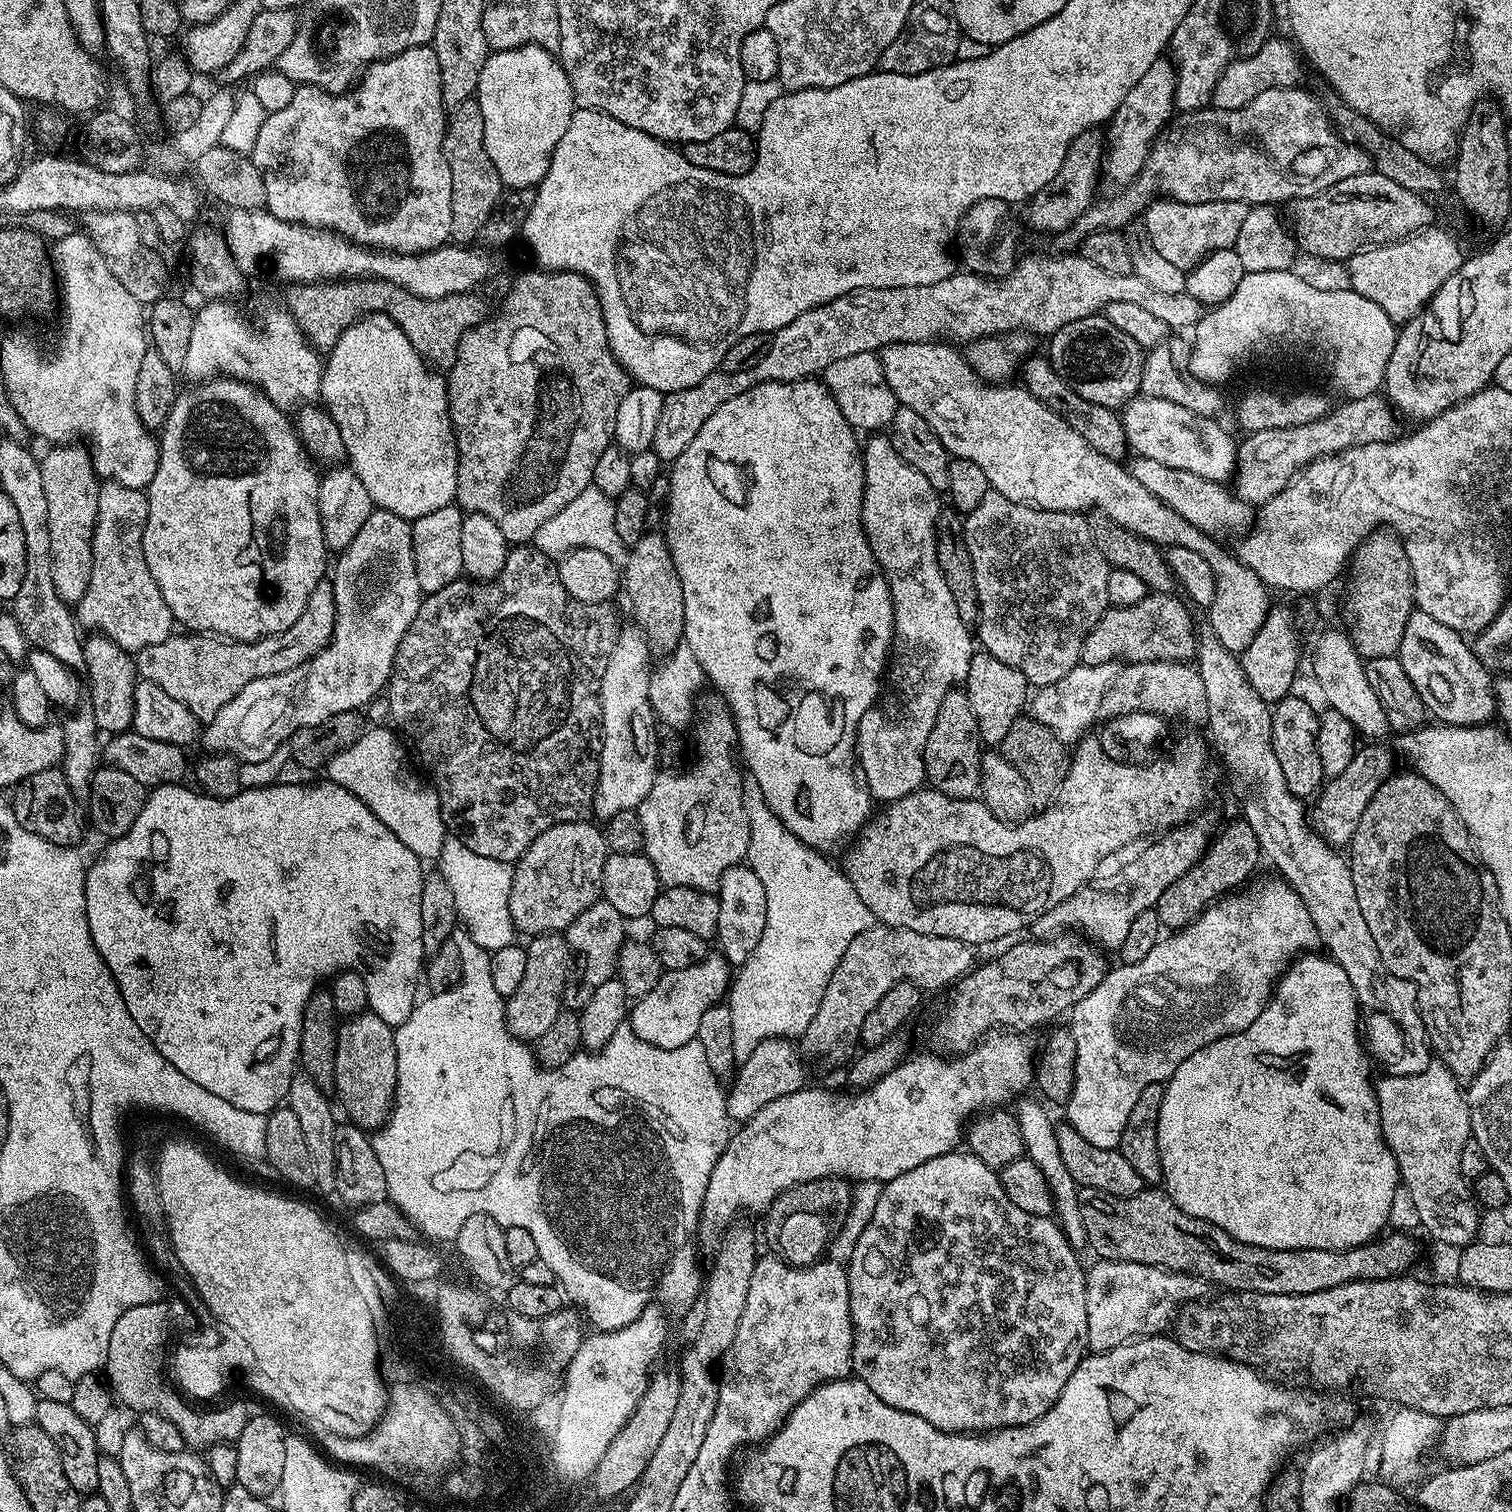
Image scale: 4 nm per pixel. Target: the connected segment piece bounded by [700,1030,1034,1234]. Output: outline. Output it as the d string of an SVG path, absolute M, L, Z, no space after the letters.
M996 1030L991 1034L977 1040L973 1048L969 1048L967 1052L959 1054L944 1055L931 1054L932 1056L916 1056L904 1061L894 1070L890 1070L890 1074L886 1074L879 1082L857 1091L856 1096L835 1096L832 1092L827 1092L824 1088L811 1088L805 1086L800 1088L794 1094L786 1094L782 1098L774 1098L774 1102L766 1102L766 1106L762 1106L762 1110L755 1112L750 1119L743 1121L739 1125L740 1128L731 1133L728 1137L728 1145L726 1150L718 1158L718 1162L714 1166L714 1170L710 1174L710 1182L706 1186L706 1198L704 1205L700 1211L700 1223L703 1231L723 1233L725 1229L733 1223L732 1220L739 1214L740 1208L744 1212L760 1212L767 1213L768 1208L776 1201L786 1190L790 1190L799 1184L805 1184L811 1180L818 1178L826 1178L827 1176L843 1176L852 1182L862 1180L878 1180L887 1182L898 1178L898 1174L906 1174L906 1170L914 1170L914 1166L922 1166L922 1162L930 1162L930 1158L938 1158L942 1154L953 1151L957 1147L956 1144L961 1143L962 1137L966 1132L966 1125L973 1119L974 1114L983 1113L985 1110L995 1109L997 1106L1004 1106L1007 1100L1015 1101L1021 1095L1027 1084L1031 1085L1034 1080L1034 1044L1028 1041L1029 1037L1024 1034L1017 1034L1011 1030Z

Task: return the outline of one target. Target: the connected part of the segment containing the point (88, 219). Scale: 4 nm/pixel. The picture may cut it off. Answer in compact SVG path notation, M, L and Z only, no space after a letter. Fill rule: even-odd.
M88 212L83 218L86 235L94 242L98 254L106 262L110 274L122 282L123 288L130 293L141 306L157 304L165 299L168 292L168 264L159 255L157 249L142 242L140 227L131 212Z

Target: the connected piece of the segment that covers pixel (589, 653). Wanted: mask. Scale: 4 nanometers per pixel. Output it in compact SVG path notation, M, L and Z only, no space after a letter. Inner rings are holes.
M530 544L513 547L495 580L490 583L474 582L468 578L455 580L438 591L427 593L419 606L410 631L404 635L395 654L393 674L388 680L386 697L393 725L410 739L421 762L430 772L429 777L433 787L439 794L440 809L443 812L445 827L464 842L474 854L492 861L515 863L522 853L529 848L530 842L538 838L552 826L562 822L587 819L595 798L596 782L599 778L600 750L600 704L599 686L603 676L607 658L614 649L616 636L622 627L621 621L616 621L616 612L611 603L582 603L570 598L566 588L562 586L560 570L557 561L545 552L539 552ZM484 664L496 664L502 672L502 712L504 720L496 720L496 728L488 728L488 720L480 716L480 708L476 708L476 668Z

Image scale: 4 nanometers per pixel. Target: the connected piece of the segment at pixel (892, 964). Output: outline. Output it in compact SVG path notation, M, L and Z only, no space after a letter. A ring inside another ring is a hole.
M873 923L871 928L862 930L862 934L858 934L850 946L846 946L846 954L842 954L826 986L826 994L822 994L822 1002L818 1002L818 1014L814 1014L810 1026L806 1026L804 1031L803 1055L821 1056L824 1060L843 1065L857 1051L860 1027L866 1014L870 1014L870 1010L882 1002L882 994L886 994L886 990L898 982L909 980L925 993L943 993L972 971L972 952L973 945L954 938L918 934L918 930Z

